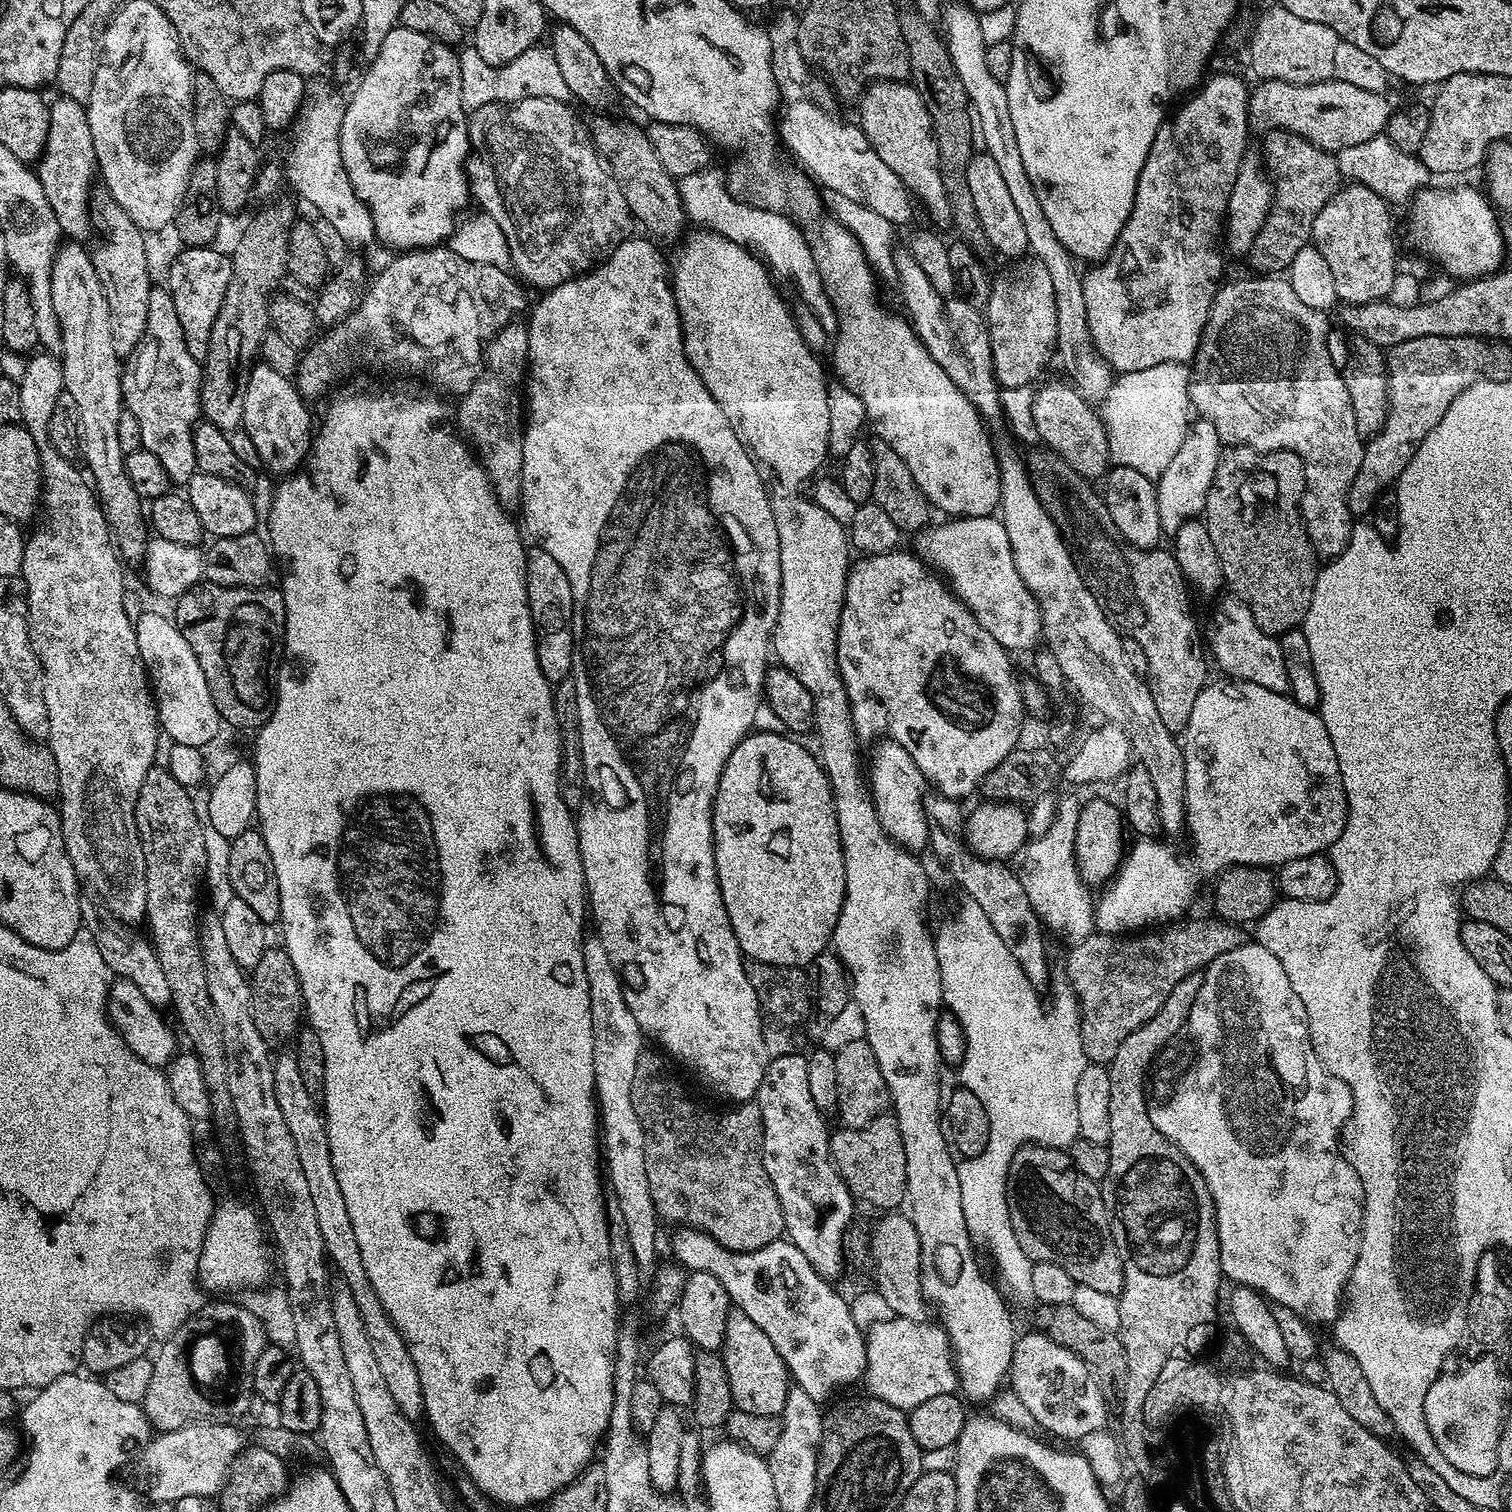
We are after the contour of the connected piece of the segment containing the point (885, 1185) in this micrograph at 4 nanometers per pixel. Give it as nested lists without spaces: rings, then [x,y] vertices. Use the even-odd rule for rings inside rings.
[[[895,1115],[875,1116],[861,1128],[837,1127],[829,1135],[832,1164],[842,1182],[850,1190],[853,1201],[869,1204],[880,1210],[896,1210],[906,1200],[906,1150],[902,1150],[902,1134]]]

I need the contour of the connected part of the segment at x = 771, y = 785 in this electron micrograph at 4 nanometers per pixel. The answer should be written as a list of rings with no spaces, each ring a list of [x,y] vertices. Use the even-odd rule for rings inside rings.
[[[753,731],[745,736],[730,754],[726,766],[720,775],[716,797],[712,803],[712,842],[714,844],[714,862],[716,863],[716,877],[722,894],[722,902],[726,906],[726,914],[730,918],[730,926],[738,938],[740,951],[749,961],[757,960],[774,966],[787,968],[804,968],[811,965],[821,952],[829,947],[832,931],[838,922],[838,914],[844,905],[844,891],[846,890],[846,866],[844,865],[844,847],[840,841],[836,807],[832,797],[832,787],[828,775],[820,765],[819,759],[812,756],[799,744],[799,739],[791,735],[779,736],[776,732]]]

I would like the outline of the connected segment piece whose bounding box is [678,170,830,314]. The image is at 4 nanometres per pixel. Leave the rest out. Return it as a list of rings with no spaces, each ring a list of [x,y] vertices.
[[[705,170],[679,177],[680,197],[685,217],[689,221],[694,220],[698,223],[695,225],[703,226],[718,233],[719,236],[725,236],[730,242],[741,244],[743,248],[751,250],[777,277],[778,275],[792,276],[801,298],[813,308],[812,312],[827,313],[830,308],[828,297],[824,295],[824,287],[816,272],[812,249],[804,241],[804,232],[797,228],[787,216],[765,208],[756,208],[752,204],[745,204],[742,200],[735,200],[728,193],[725,177],[721,173],[719,176],[712,171]]]

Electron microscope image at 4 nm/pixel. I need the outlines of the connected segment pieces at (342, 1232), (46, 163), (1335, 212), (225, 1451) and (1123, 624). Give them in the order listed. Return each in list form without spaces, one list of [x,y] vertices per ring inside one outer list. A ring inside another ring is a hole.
[[[293,1051],[279,1054],[273,1059],[274,1096],[281,1107],[282,1118],[289,1127],[290,1136],[294,1139],[298,1162],[301,1163],[302,1174],[309,1184],[310,1198],[313,1199],[314,1214],[318,1218],[318,1230],[322,1230],[324,1251],[333,1267],[344,1275],[343,1285],[351,1292],[351,1297],[358,1305],[366,1334],[369,1335],[373,1355],[394,1397],[395,1405],[408,1420],[418,1422],[423,1419],[425,1400],[422,1394],[421,1379],[414,1364],[409,1348],[405,1344],[400,1331],[394,1326],[385,1307],[378,1300],[377,1292],[366,1278],[366,1266],[362,1266],[362,1254],[358,1250],[358,1238],[354,1238],[354,1226],[350,1222],[350,1214],[346,1210],[346,1198],[342,1198],[342,1190],[338,1186],[338,1178],[334,1174],[334,1162],[330,1154],[330,1138],[328,1128],[324,1125],[324,1113],[299,1075],[298,1062]]]
[[[69,96],[51,101],[48,110],[48,137],[44,153],[40,155],[34,171],[42,182],[42,190],[58,218],[61,233],[76,242],[87,241],[90,232],[90,193],[88,187],[98,176],[94,138],[90,134],[85,105]]]
[[[1345,183],[1318,210],[1311,243],[1334,273],[1336,295],[1348,304],[1369,304],[1390,294],[1398,271],[1396,244],[1392,241],[1392,212],[1389,203],[1366,185]]]
[[[189,1422],[181,1424],[179,1428],[169,1432],[160,1432],[153,1435],[147,1444],[139,1449],[140,1476],[148,1487],[149,1501],[168,1500],[175,1502],[178,1498],[190,1498],[191,1496],[215,1497],[220,1489],[228,1483],[229,1475],[240,1455],[246,1447],[246,1441],[242,1433],[236,1429],[235,1423],[214,1424],[211,1422]]]
[[[1043,451],[1026,456],[1036,497],[1060,527],[1075,555],[1085,560],[1084,583],[1108,615],[1112,627],[1142,646],[1148,663],[1146,683],[1162,726],[1173,734],[1183,733],[1190,722],[1190,710],[1194,710],[1194,698],[1198,698],[1209,676],[1204,656],[1196,649],[1196,620],[1188,605],[1189,589],[1179,562],[1171,551],[1145,550],[1126,542],[1118,526],[1114,526],[1114,518],[1110,518],[1103,495],[1097,489],[1095,492],[1095,487],[1058,453]]]

